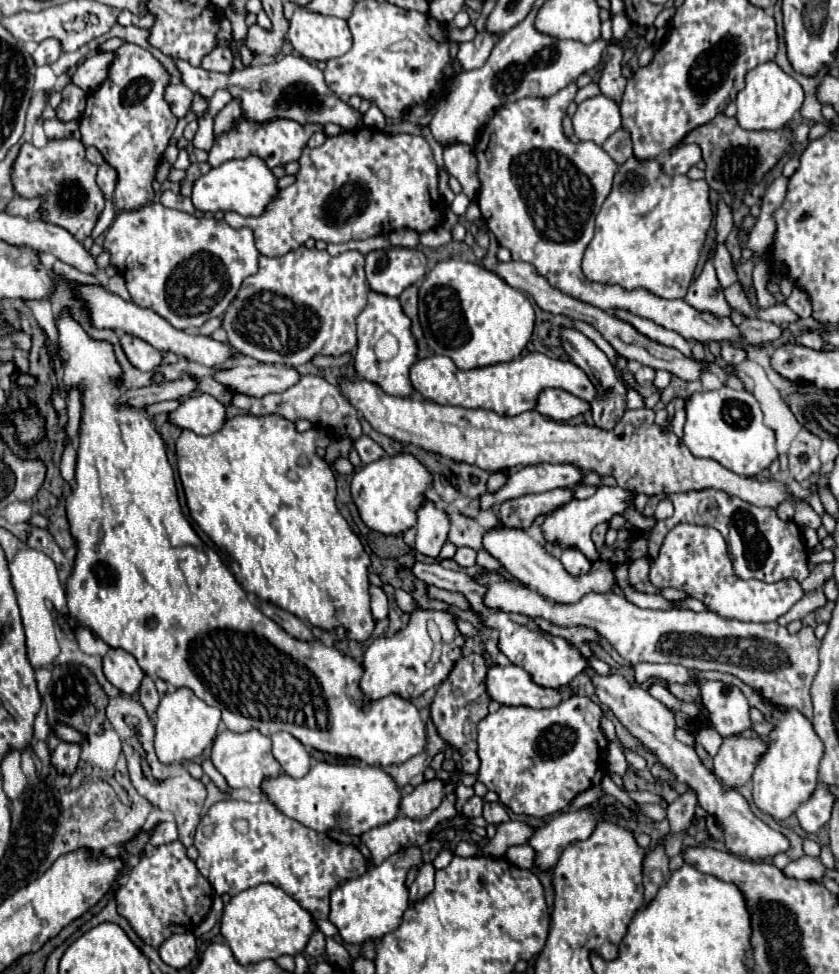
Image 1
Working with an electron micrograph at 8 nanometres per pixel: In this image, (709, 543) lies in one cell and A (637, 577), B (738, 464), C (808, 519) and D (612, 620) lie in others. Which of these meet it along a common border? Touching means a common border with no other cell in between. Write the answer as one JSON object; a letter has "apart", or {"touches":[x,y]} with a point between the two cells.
{"A":{"touches":[649,579]},"B":"apart","C":"apart","D":{"touches":[739,619]}}

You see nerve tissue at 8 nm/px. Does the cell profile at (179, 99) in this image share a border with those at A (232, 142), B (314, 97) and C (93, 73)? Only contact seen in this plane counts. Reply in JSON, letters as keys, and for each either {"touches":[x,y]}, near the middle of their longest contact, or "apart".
{"A":"apart","B":{"touches":[187,87]},"C":"apart"}

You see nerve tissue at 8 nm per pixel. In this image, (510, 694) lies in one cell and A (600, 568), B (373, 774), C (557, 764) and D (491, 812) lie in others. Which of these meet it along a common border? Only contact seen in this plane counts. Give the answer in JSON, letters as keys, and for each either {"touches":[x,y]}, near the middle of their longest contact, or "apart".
{"A":"apart","B":"apart","C":{"touches":[535,707]},"D":"apart"}

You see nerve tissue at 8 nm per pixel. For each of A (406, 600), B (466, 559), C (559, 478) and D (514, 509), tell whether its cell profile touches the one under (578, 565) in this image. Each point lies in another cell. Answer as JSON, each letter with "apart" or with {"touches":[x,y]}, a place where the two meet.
{"A":"apart","B":"apart","C":"apart","D":"apart"}

